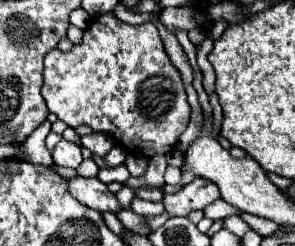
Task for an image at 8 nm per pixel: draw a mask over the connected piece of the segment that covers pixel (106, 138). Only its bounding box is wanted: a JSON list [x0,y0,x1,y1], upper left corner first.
[81,133,115,157]

